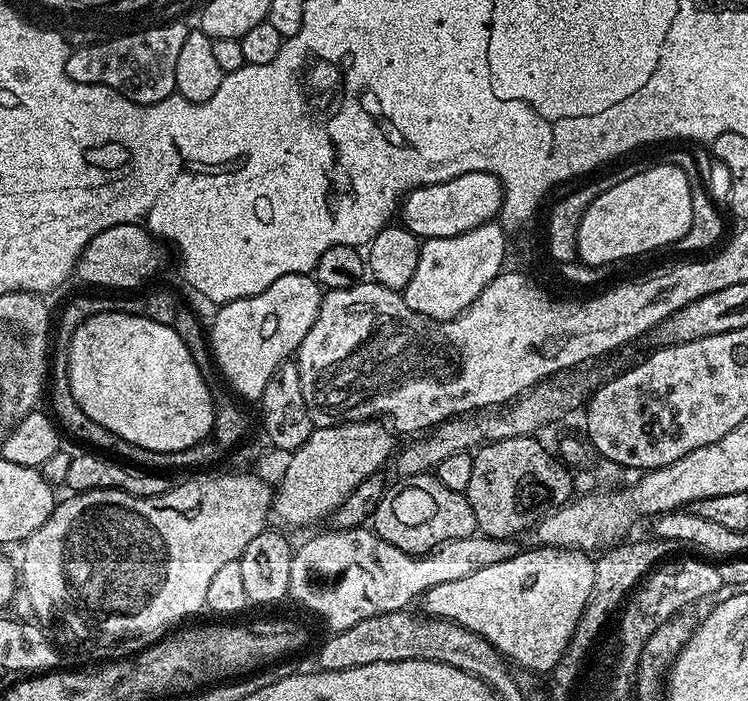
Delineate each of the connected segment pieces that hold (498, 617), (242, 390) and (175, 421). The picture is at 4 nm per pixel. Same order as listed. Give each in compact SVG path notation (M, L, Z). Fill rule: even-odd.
M532 546L529 552L520 550L515 556L494 562L494 566L474 570L470 578L434 586L422 597L422 612L425 616L437 616L439 620L449 620L458 626L466 626L466 630L474 630L474 634L486 638L486 642L494 645L501 656L517 669L524 668L520 670L525 673L548 674L567 650L571 635L594 590L595 566L596 560L583 550Z
M286 274L278 278L278 282L270 282L270 286L262 290L262 294L254 294L250 298L238 298L229 304L221 304L215 309L216 317L212 320L212 328L210 324L212 359L216 361L216 366L220 369L223 383L241 401L259 401L266 390L266 382L270 382L274 370L278 370L278 366L289 359L300 347L302 338L310 334L310 326L314 326L314 318L318 318L321 295L320 283L311 275Z
M129 312L94 314L74 330L68 354L74 402L78 402L86 418L98 422L98 426L106 426L110 434L118 434L118 438L142 446L142 450L158 452L186 450L213 435L216 403L211 396L209 381L198 370L194 358L190 358L190 350L186 350L173 325Z

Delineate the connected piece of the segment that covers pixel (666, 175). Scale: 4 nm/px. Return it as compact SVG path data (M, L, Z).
M669 162L644 168L609 188L605 187L598 198L590 202L578 226L578 260L590 267L616 266L619 260L640 256L667 244L679 245L686 230L690 230L691 217L690 182L686 173Z

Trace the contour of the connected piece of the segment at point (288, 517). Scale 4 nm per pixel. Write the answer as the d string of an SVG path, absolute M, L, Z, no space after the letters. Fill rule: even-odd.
M373 418L335 424L329 428L313 427L306 442L287 457L288 465L284 468L280 488L278 484L272 497L271 515L292 528L312 524L323 516L324 519L331 517L361 482L377 475L387 460L389 463L394 452L393 433L380 424L383 423Z

